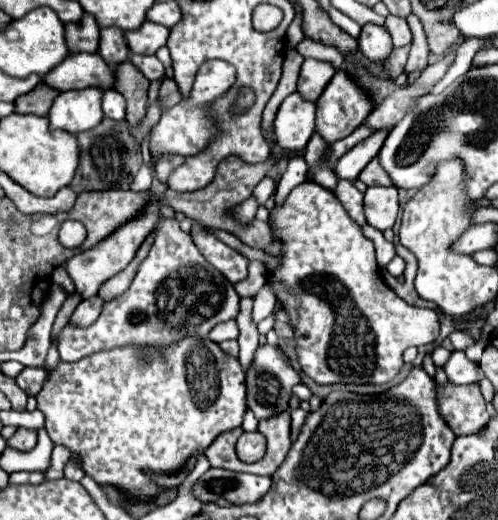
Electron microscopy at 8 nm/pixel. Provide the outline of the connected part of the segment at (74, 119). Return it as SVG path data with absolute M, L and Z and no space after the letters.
M96 86L84 90L60 92L50 108L50 128L60 128L70 134L78 134L98 126L102 120L102 90Z

